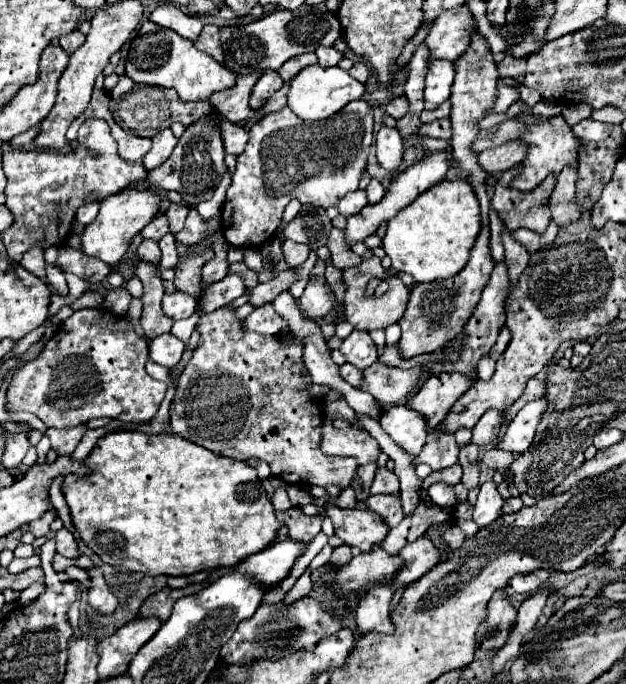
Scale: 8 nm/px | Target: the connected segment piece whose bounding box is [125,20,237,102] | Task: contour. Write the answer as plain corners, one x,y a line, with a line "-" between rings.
145,20
135,32
129,54
125,62
125,74
137,82
147,86
163,86
173,88
183,102
189,100
207,100
215,92
227,92
235,86
237,76
227,70
223,64
213,60
209,54
199,52
193,42
181,38
177,32
169,28
161,28
151,20

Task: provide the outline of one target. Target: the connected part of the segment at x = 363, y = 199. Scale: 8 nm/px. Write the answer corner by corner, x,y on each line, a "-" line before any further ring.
353,190
345,198
341,198
337,208
339,208
339,214
353,216
353,214
359,214
365,204
367,204
367,194
363,190

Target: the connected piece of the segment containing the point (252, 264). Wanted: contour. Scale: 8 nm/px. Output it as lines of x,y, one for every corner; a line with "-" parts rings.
245,248
245,250
243,250
243,262
245,262
249,268
253,268
255,272
261,270
261,254
259,254
257,250
253,250
253,248

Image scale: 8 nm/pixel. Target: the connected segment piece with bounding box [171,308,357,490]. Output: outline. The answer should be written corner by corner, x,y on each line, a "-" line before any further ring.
221,308
213,314
201,314
195,330
201,334
201,338
189,364
181,372
171,404
173,434
233,460
259,458
269,464
273,476
287,484
323,488
333,484
339,490
345,490
357,470
357,458
321,454
321,428
317,426
317,412
321,412
319,400
305,390
307,382
299,380
299,374
305,370
301,364
303,342
295,340
293,344
285,346
279,342
279,336
245,334
241,330
241,320
233,316
231,308

